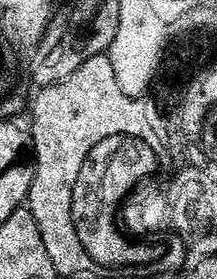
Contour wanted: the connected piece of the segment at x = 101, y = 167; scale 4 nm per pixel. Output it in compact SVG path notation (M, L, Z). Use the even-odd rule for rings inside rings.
M107 138L107 142L99 142L99 146L91 150L91 158L87 158L87 166L83 166L79 182L75 182L75 226L79 226L83 246L87 246L99 262L143 262L143 258L155 254L155 250L143 250L143 246L139 246L139 250L119 250L115 238L125 232L124 228L115 226L115 214L111 214L111 210L95 210L95 206L123 206L129 198L123 190L130 195L136 187L148 181L147 174L153 173L159 165L161 159L151 154L147 138L139 138L139 142L135 142L135 138ZM139 154L143 154L143 158L139 158ZM91 218L94 218L95 226L91 226Z

